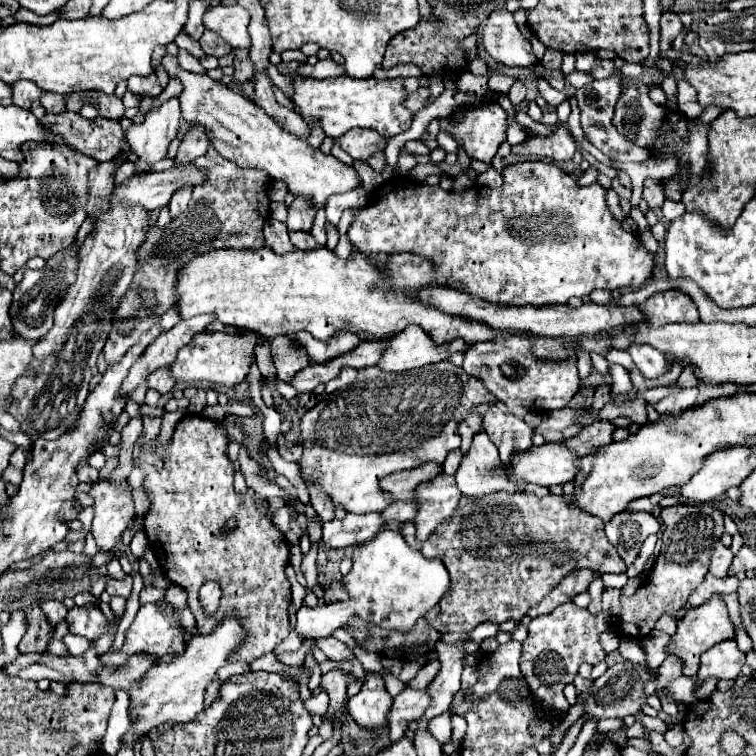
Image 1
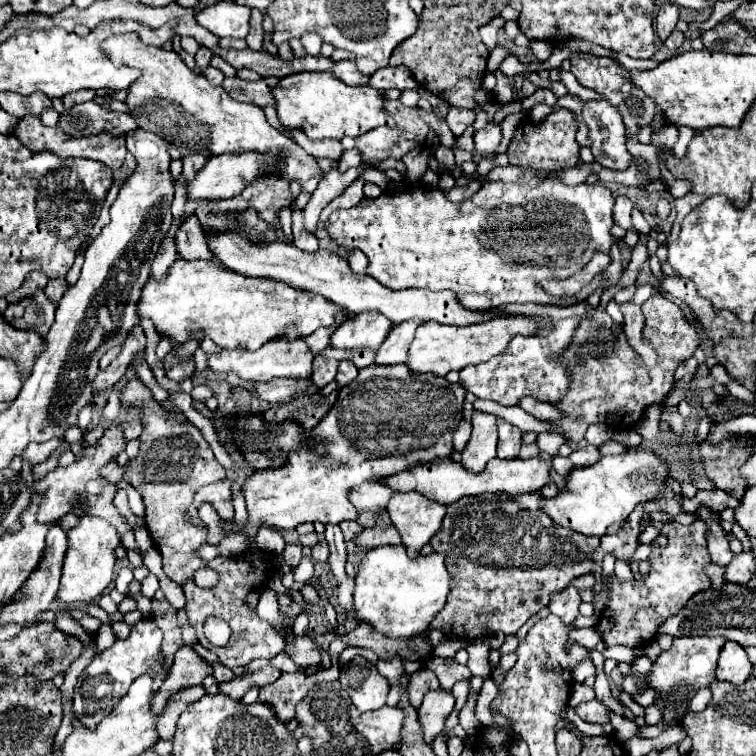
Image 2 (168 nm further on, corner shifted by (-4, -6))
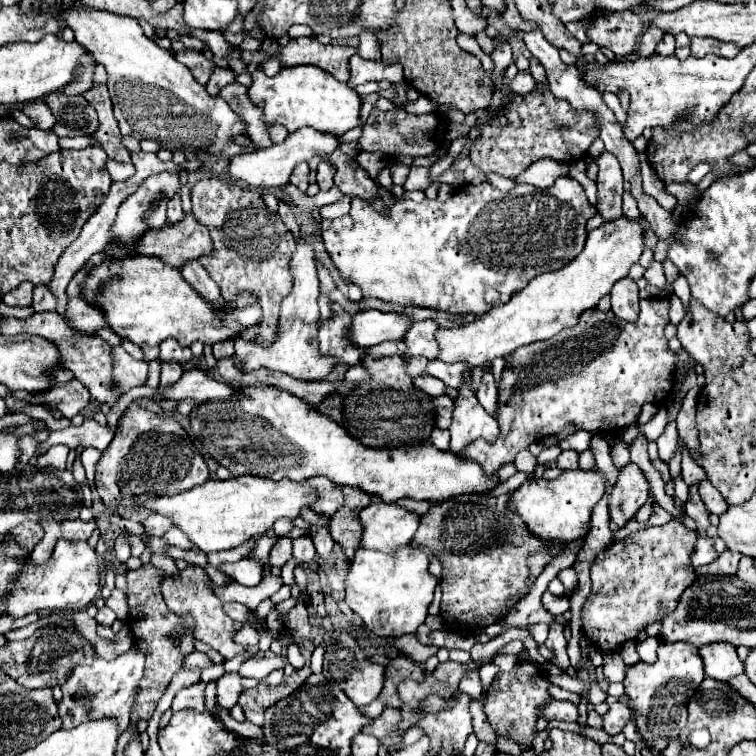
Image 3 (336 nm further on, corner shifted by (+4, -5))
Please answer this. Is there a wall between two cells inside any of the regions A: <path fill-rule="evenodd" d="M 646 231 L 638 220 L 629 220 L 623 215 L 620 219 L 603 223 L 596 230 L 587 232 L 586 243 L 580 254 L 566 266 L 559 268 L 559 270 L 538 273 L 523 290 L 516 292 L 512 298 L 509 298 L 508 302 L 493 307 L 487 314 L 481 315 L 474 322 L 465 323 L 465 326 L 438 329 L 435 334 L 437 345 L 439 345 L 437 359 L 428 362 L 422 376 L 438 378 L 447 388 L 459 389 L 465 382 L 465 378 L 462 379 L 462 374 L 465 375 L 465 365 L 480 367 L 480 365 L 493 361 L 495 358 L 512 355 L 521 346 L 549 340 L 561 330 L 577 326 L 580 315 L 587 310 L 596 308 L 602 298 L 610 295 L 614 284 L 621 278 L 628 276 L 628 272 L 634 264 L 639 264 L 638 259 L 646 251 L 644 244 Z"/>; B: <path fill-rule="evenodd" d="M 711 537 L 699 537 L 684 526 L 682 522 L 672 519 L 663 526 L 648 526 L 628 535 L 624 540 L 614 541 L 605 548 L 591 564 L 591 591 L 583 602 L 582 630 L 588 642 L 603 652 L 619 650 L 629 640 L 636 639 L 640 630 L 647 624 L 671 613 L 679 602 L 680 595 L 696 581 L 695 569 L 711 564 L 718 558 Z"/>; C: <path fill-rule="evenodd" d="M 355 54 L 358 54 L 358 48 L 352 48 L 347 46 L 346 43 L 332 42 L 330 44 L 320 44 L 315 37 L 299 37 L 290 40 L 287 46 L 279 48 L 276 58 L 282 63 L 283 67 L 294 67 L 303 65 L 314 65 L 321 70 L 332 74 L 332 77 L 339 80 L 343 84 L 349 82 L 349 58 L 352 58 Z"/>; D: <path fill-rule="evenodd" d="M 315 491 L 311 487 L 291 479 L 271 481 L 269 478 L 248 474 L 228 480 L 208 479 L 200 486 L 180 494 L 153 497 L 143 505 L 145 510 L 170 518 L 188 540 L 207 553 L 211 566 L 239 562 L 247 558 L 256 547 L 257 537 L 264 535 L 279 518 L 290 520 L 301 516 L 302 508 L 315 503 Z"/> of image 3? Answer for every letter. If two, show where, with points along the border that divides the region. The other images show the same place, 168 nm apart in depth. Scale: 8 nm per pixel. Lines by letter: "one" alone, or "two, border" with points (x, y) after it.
A: two, border (437, 359), (446, 362), (462, 361), (465, 364)
B: two, border (699, 537), (695, 541), (690, 555), (690, 562), (694, 569)
C: one
D: two, border (255, 539), (250, 537), (235, 547), (209, 551), (207, 553)

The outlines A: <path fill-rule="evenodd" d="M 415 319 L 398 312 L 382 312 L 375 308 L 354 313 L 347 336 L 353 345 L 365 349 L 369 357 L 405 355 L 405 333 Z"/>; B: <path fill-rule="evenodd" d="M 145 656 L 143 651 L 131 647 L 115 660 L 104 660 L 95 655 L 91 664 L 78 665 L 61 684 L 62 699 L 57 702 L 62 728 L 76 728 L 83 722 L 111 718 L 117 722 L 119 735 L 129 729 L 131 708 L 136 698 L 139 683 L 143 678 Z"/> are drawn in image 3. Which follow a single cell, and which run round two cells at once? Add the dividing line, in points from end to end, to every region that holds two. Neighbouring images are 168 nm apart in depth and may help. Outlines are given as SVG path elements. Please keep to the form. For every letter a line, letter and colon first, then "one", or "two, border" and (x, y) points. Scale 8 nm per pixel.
A: two, border (402, 341), (384, 340), (365, 349)
B: one

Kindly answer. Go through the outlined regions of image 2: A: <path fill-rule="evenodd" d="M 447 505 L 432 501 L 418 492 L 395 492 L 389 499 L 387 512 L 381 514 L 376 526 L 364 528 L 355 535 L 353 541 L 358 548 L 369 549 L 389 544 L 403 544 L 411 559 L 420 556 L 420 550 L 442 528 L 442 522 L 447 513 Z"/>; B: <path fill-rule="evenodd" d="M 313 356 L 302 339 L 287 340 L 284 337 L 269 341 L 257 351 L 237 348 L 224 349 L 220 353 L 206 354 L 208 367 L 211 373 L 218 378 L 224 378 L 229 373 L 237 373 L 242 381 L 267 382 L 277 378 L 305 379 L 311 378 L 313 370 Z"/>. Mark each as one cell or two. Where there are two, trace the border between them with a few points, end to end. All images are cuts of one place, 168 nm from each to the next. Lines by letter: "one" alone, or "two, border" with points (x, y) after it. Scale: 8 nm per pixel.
A: two, border (387, 512), (395, 528), (402, 543)
B: one

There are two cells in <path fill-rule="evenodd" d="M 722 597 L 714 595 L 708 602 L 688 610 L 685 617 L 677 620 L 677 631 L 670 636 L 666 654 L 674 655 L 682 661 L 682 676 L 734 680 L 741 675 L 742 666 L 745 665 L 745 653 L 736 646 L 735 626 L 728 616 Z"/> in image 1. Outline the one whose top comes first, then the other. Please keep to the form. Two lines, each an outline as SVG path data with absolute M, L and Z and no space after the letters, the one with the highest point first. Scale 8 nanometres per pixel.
M714 595L708 602L688 610L685 617L677 620L677 631L670 636L670 642L666 645L666 654L674 655L682 661L682 676L696 678L703 653L708 652L708 649L721 641L735 639L735 626L728 616L727 606L722 597L722 595Z
M734 639L721 641L701 656L700 669L696 678L714 677L718 680L734 680L741 675L745 665L745 653L736 646Z

